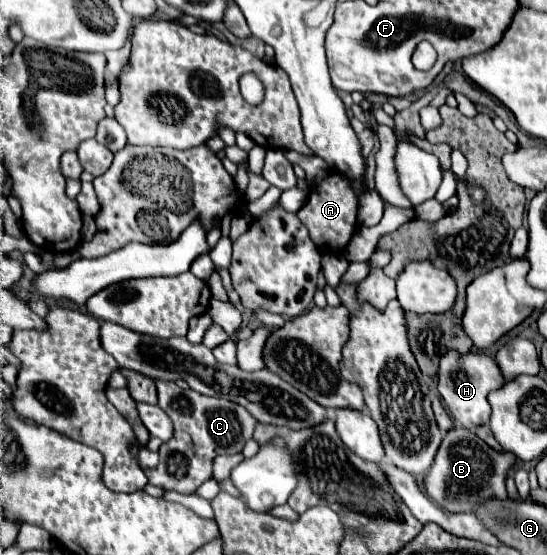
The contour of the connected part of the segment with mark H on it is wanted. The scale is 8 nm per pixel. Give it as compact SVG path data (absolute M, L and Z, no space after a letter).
M455 351L443 355L441 365L439 365L439 395L443 399L443 403L447 405L449 413L453 415L453 419L467 427L467 429L475 429L477 425L489 423L491 417L491 405L487 401L489 391L499 389L505 383L495 359L491 359L489 355L483 353L465 353L459 355Z

